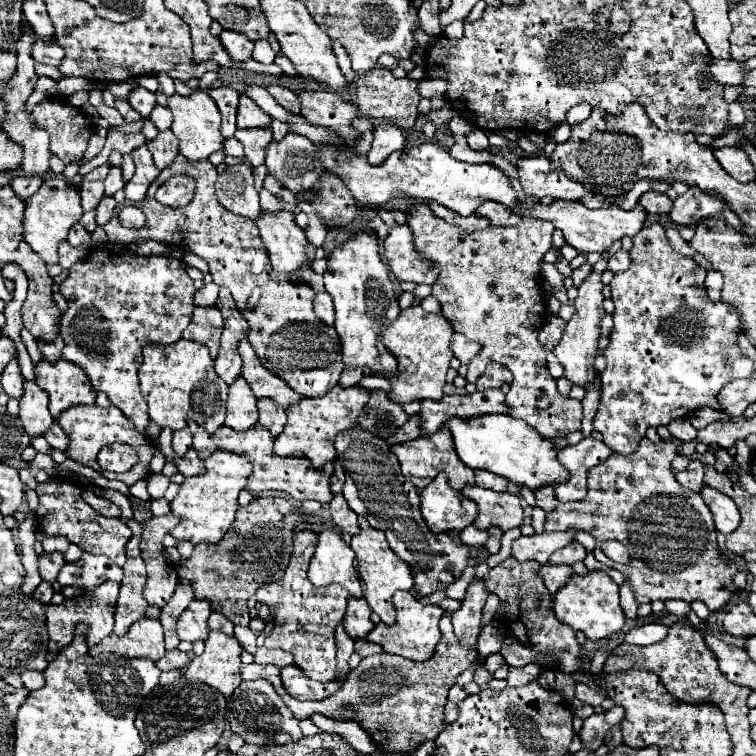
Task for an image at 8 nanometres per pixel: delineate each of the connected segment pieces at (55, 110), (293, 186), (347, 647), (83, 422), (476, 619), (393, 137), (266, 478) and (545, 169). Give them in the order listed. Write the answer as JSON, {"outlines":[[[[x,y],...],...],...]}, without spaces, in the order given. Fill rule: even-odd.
{"outlines":[[[[42,101],[34,107],[36,125],[50,133],[50,151],[66,165],[84,157],[92,125],[80,109],[68,109],[64,101]]],[[[288,133],[282,141],[268,145],[266,167],[292,193],[310,191],[322,175],[316,145],[298,133]]],[[[342,623],[338,625],[336,629],[336,647],[338,647],[338,655],[336,655],[336,661],[338,661],[338,667],[336,667],[336,681],[342,685],[344,683],[344,677],[348,675],[350,667],[348,667],[348,661],[350,661],[350,655],[354,653],[354,641],[348,637],[348,633],[344,633],[344,627]]],[[[98,393],[96,397],[96,403],[94,405],[78,405],[78,407],[72,407],[72,409],[64,409],[64,413],[60,413],[58,417],[58,425],[64,429],[64,433],[68,435],[70,443],[68,443],[68,449],[66,449],[66,457],[72,459],[72,461],[78,461],[86,467],[92,467],[94,471],[102,473],[106,479],[118,479],[122,483],[126,483],[128,487],[134,485],[136,481],[140,479],[146,479],[148,473],[150,473],[150,459],[154,455],[154,447],[150,445],[150,441],[140,433],[136,431],[134,423],[124,415],[120,413],[120,409],[116,409],[108,397],[104,393]],[[114,441],[120,441],[120,443],[130,443],[136,453],[138,453],[138,463],[124,475],[116,475],[116,473],[108,473],[108,471],[102,471],[98,465],[96,465],[96,455],[98,451],[104,447],[104,445],[110,445]]],[[[482,579],[470,583],[464,601],[460,605],[460,609],[452,615],[452,625],[454,625],[454,633],[456,637],[464,643],[474,647],[480,635],[480,619],[482,619],[482,607],[486,601],[488,593],[484,593],[484,583]]],[[[380,123],[374,127],[374,141],[372,149],[368,151],[368,161],[372,161],[372,165],[380,165],[380,161],[386,161],[390,153],[404,149],[404,145],[406,141],[400,127],[392,123]]],[[[192,421],[188,423],[188,427],[192,429],[192,447],[198,451],[198,455],[202,459],[206,459],[216,449],[232,451],[232,453],[246,455],[246,457],[252,459],[254,473],[248,479],[248,489],[250,491],[268,491],[268,489],[284,491],[284,493],[292,495],[298,501],[314,499],[314,501],[320,501],[320,503],[328,503],[332,499],[332,493],[330,493],[330,475],[334,471],[332,463],[328,463],[326,465],[326,473],[322,473],[320,469],[314,469],[312,463],[306,457],[278,457],[274,453],[274,449],[272,449],[274,437],[262,425],[254,425],[246,433],[238,433],[234,429],[222,426],[213,434],[208,433],[204,429],[198,429],[198,425],[192,423]]],[[[532,155],[532,157],[520,157],[516,163],[518,179],[526,195],[542,199],[564,199],[564,201],[576,201],[590,191],[584,189],[584,185],[576,185],[576,181],[568,179],[560,171],[550,169],[550,161],[544,155]]]]}

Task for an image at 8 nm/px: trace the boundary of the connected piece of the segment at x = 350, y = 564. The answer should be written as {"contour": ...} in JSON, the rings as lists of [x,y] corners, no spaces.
{"contour":[[[324,529],[322,533],[318,533],[316,551],[308,569],[308,579],[312,581],[312,585],[338,583],[354,597],[362,597],[354,557],[354,551],[342,539],[342,533],[338,529]]]}

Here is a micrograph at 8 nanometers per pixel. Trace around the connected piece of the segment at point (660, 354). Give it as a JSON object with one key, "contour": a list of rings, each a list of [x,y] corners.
{"contour":[[[660,223],[646,225],[634,239],[630,251],[632,265],[628,271],[616,273],[610,289],[612,301],[616,305],[612,319],[614,329],[610,333],[610,343],[604,349],[606,371],[602,373],[602,399],[594,419],[594,429],[602,433],[602,441],[616,453],[628,455],[648,427],[668,425],[672,419],[688,417],[700,407],[718,409],[716,395],[720,389],[752,373],[752,361],[746,359],[740,349],[736,349],[736,335],[740,333],[740,317],[736,317],[722,301],[710,303],[704,289],[706,271],[700,269],[690,257],[676,253]]]}

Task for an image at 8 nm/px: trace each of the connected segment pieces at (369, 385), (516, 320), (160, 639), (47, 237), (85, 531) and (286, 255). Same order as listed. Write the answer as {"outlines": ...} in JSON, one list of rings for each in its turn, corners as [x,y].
{"outlines":[[[[382,375],[364,377],[364,381],[360,381],[360,385],[366,387],[366,389],[382,389],[382,391],[386,391],[386,393],[388,393],[388,389],[390,389],[390,381],[384,379]]],[[[414,203],[412,207],[416,213],[412,213],[408,225],[414,233],[416,249],[434,257],[440,265],[440,277],[432,285],[432,295],[440,301],[442,315],[452,323],[454,331],[482,345],[468,363],[466,381],[476,383],[484,369],[492,361],[498,361],[514,375],[512,389],[506,395],[512,417],[526,421],[546,439],[556,437],[556,433],[568,435],[578,431],[582,405],[558,393],[556,381],[546,367],[546,351],[538,343],[538,329],[548,317],[540,289],[540,263],[552,247],[554,225],[524,217],[516,227],[488,227],[468,233],[444,219],[432,217],[426,203]]],[[[142,617],[130,627],[124,637],[108,635],[96,645],[96,649],[112,651],[124,657],[150,657],[152,661],[158,661],[166,653],[162,625],[158,619]]],[[[48,177],[42,187],[26,199],[26,209],[24,209],[24,241],[48,263],[58,263],[58,245],[60,241],[66,239],[70,227],[78,223],[82,217],[82,207],[80,207],[80,193],[66,183],[66,179],[60,177]]],[[[64,485],[62,493],[40,493],[40,507],[36,511],[38,525],[42,525],[44,535],[54,537],[62,535],[70,543],[78,545],[82,551],[96,553],[96,555],[106,555],[112,559],[116,565],[124,565],[124,545],[128,537],[132,537],[132,531],[122,519],[108,519],[94,511],[84,499],[82,499],[82,489],[78,485]]],[[[262,209],[256,225],[268,249],[272,269],[278,273],[294,273],[302,265],[310,265],[306,259],[306,237],[294,223],[294,213]]]]}

